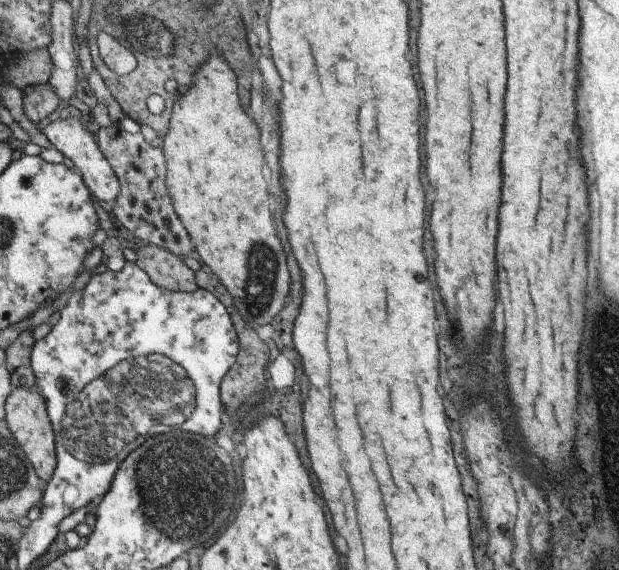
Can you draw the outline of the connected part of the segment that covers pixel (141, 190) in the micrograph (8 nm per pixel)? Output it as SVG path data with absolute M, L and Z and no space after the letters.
M119 123L101 127L98 137L103 154L114 166L122 186L119 201L113 204L115 218L141 240L179 256L190 256L194 246L170 201L166 187L166 160L163 160L162 150L148 144L143 134L131 134Z

